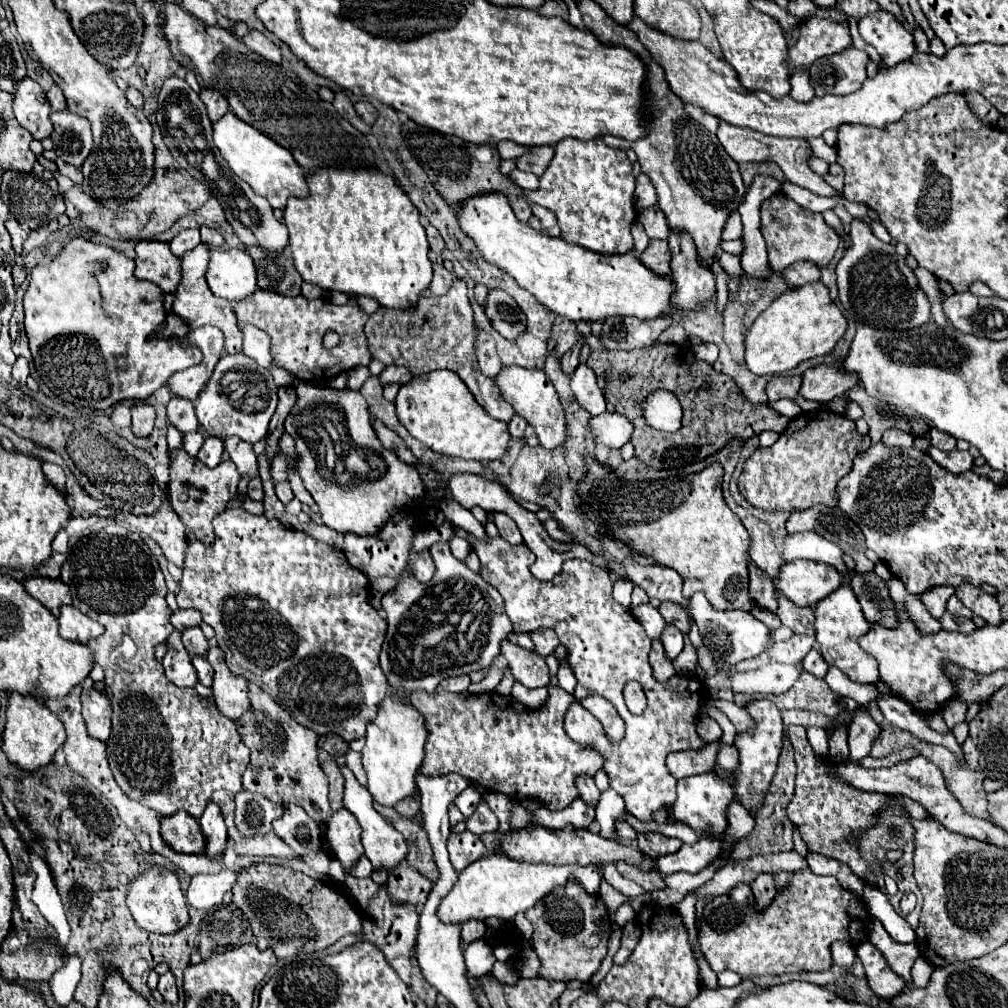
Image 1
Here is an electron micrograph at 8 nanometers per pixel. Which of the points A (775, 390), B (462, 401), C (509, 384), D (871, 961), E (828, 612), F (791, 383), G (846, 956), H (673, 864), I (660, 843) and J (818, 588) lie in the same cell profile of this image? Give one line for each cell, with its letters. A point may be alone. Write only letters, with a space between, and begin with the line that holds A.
A F
B
C
D
E
G
H
I
J

